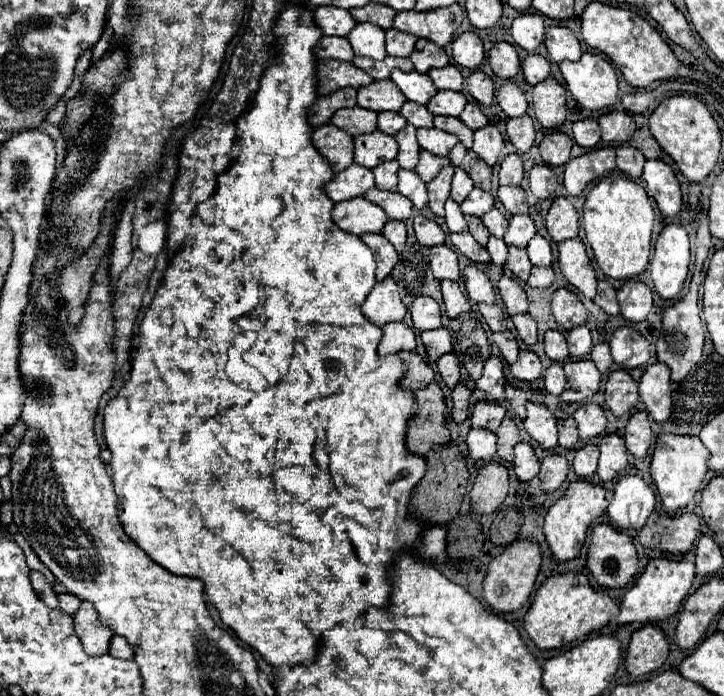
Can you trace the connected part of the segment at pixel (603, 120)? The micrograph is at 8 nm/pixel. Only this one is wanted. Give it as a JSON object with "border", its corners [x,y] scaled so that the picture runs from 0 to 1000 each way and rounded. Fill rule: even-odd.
{"border":[[[858,158],[833,164],[827,170],[827,181],[830,181],[836,207],[863,207],[874,198],[874,190],[877,190],[877,175],[866,161],[858,161]]]}

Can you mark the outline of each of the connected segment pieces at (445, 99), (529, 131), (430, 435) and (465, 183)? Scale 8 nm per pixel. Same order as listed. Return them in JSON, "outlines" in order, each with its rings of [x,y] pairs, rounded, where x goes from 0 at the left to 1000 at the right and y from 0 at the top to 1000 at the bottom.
{"outlines":[[[[606,129],[593,147],[590,155],[598,164],[609,164],[609,167],[634,167],[642,155],[645,144],[637,132],[626,132],[626,129]]],[[[725,164],[717,170],[706,170],[700,175],[700,195],[706,207],[714,213],[714,218],[731,218],[733,210],[739,207],[739,181],[736,172]]],[[[595,549],[590,557],[573,563],[573,578],[576,592],[562,606],[559,644],[568,652],[590,655],[598,644],[620,635],[620,618],[615,615],[615,572],[606,552]]],[[[628,241],[628,253],[626,253],[626,267],[623,267],[623,284],[628,287],[628,290],[640,290],[645,282],[648,282],[648,276],[653,273],[653,259],[645,253],[645,247],[642,244],[637,244],[637,241]]]]}

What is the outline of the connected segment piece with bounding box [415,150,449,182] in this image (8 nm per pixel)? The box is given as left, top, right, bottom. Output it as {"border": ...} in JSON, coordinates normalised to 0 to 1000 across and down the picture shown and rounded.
{"border":[[[581,216],[581,227],[579,227],[579,236],[576,236],[573,247],[581,253],[584,261],[593,261],[604,253],[604,247],[612,239],[620,239],[620,227],[609,227],[609,224],[601,224],[590,216]]]}

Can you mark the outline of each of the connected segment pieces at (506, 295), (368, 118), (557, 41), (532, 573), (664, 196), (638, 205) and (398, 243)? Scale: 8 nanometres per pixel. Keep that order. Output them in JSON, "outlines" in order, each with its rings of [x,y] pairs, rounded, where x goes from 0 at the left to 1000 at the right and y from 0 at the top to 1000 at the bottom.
{"outlines":[[[[692,399],[686,411],[689,411],[689,422],[695,428],[695,437],[698,437],[703,454],[728,448],[728,425],[717,405],[711,405],[706,399]]],[[[499,152],[471,155],[460,164],[457,175],[463,181],[468,181],[471,187],[482,190],[485,195],[510,193],[510,190],[518,190],[518,184],[521,184],[521,161],[499,155]]],[[[764,37],[756,43],[753,69],[756,69],[764,89],[778,89],[778,86],[794,89],[805,78],[797,52],[780,37]]],[[[711,776],[686,802],[678,805],[673,828],[667,833],[667,859],[686,879],[711,879],[733,856],[739,830],[747,813],[747,790],[739,776]]],[[[894,230],[888,259],[894,261],[894,273],[905,284],[913,307],[919,310],[938,307],[941,270],[927,239],[921,239],[916,230]]],[[[833,256],[814,279],[805,296],[805,328],[830,391],[849,402],[872,402],[896,379],[902,296],[894,276],[869,256]]],[[[537,316],[532,322],[532,328],[529,328],[529,336],[546,353],[548,362],[554,362],[559,356],[559,345],[562,345],[562,325],[559,325],[559,319]]]]}

